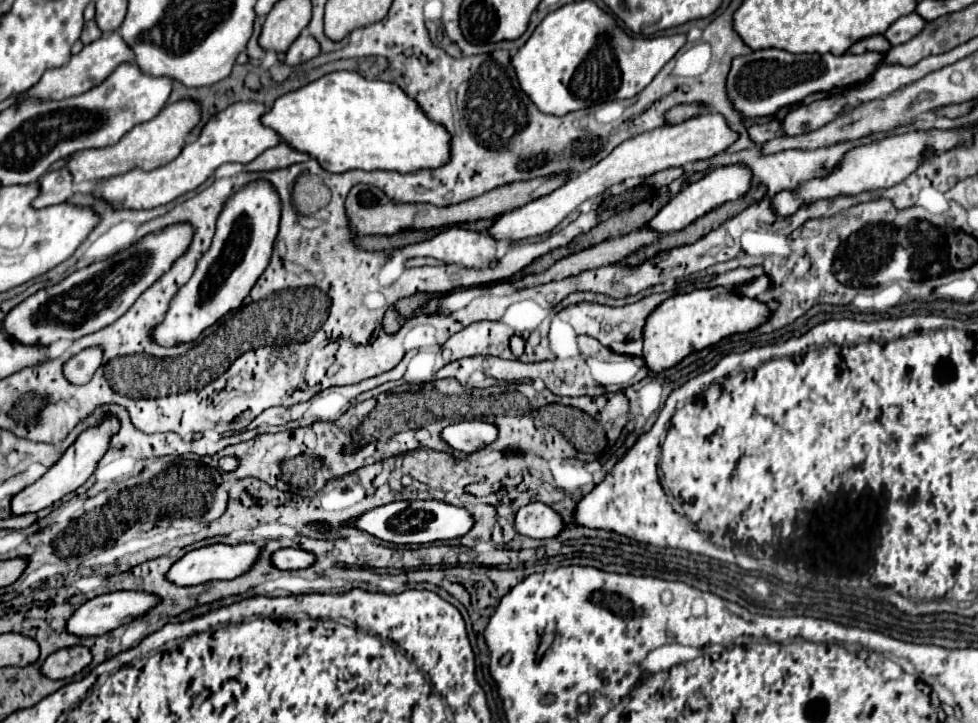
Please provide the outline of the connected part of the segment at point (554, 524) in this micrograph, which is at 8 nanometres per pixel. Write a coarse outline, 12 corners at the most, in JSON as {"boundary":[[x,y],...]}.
{"boundary":[[541,502],[523,506],[515,530],[553,538],[561,516]]}

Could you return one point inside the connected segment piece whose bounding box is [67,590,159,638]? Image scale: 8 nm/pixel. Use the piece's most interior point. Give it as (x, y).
(100, 615)

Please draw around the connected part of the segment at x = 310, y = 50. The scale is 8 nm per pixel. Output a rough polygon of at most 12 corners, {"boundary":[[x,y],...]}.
{"boundary":[[301,34],[287,50],[285,64],[301,66],[319,54],[311,34]]}

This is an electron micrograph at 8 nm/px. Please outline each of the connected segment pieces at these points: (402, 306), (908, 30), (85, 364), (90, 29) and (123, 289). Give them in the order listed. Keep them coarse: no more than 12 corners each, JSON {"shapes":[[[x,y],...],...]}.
{"shapes":[[[413,294],[397,300],[401,316],[413,314],[425,306],[433,294]],[[919,14],[901,16],[889,26],[885,38],[891,46],[909,42],[923,26]],[[101,350],[73,356],[63,372],[69,382],[85,384],[101,366]],[[95,20],[85,22],[81,42],[91,44],[103,36]],[[177,222],[31,294],[3,330],[49,346],[109,326],[187,252]]]}

